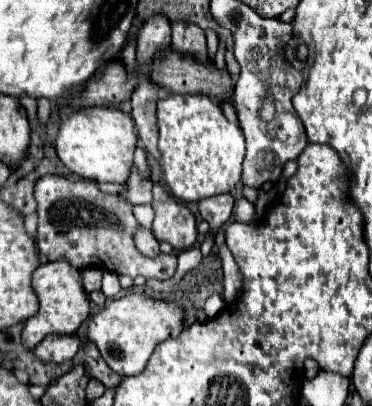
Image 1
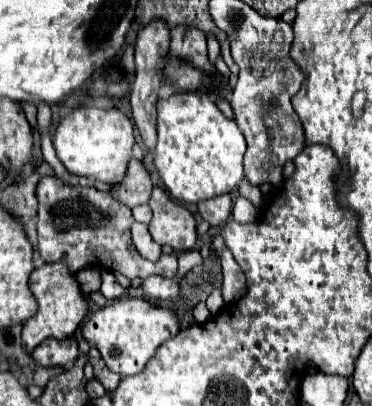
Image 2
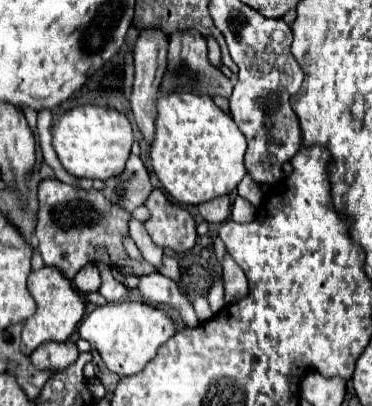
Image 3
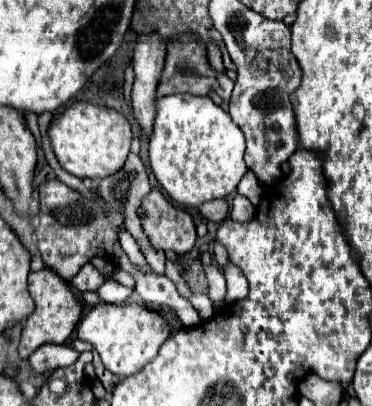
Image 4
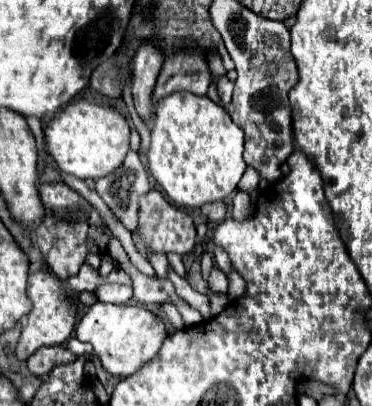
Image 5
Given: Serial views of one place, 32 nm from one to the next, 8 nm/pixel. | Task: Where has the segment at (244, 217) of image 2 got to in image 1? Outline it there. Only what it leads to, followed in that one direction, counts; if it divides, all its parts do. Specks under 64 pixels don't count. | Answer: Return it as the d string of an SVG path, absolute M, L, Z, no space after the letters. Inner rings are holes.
M241 198L235 204L234 216L236 221L249 223L255 215L255 207L245 198Z

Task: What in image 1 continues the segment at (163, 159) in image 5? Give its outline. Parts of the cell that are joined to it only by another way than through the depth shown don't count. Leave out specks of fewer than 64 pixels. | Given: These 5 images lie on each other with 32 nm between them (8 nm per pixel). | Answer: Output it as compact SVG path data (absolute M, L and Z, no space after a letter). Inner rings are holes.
M172 94L166 100L158 100L158 164L170 192L182 202L200 202L208 196L232 192L242 180L242 160L246 152L246 142L242 130L228 122L220 106L214 104L206 94Z

